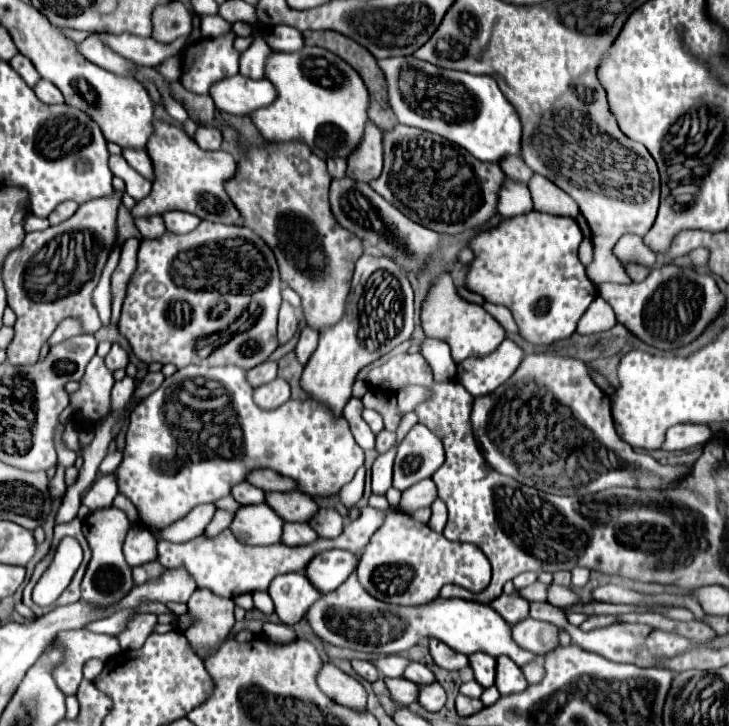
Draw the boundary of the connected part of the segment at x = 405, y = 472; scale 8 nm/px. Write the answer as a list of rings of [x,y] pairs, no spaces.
[[[416,424],[398,446],[392,486],[402,492],[424,478],[432,478],[442,464],[444,448],[440,438],[424,424]]]

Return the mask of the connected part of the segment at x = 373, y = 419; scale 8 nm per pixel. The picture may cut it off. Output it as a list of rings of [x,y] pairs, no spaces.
[[[364,410],[364,420],[368,422],[368,426],[372,428],[372,432],[374,432],[374,434],[378,434],[378,432],[384,428],[380,414],[376,414],[374,410]]]

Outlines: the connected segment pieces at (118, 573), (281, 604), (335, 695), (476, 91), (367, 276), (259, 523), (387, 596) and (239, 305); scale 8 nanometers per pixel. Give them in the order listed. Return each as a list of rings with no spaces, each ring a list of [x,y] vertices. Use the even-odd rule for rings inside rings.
[[[114,506],[96,510],[84,520],[82,530],[92,550],[92,558],[82,580],[82,600],[88,600],[96,606],[108,606],[122,600],[132,590],[134,582],[130,576],[130,566],[126,564],[124,554],[122,554],[122,544],[124,544],[128,528],[130,528],[130,522],[126,514]]]
[[[296,572],[276,576],[274,582],[268,586],[268,594],[274,602],[278,618],[290,626],[302,620],[312,602],[320,598],[320,592],[316,592],[308,578]]]
[[[324,662],[318,670],[316,682],[320,690],[334,702],[348,706],[352,710],[366,710],[366,692],[358,680],[344,674],[332,662]]]
[[[414,56],[384,58],[378,66],[386,76],[388,102],[400,124],[448,138],[482,162],[500,162],[508,154],[520,156],[520,118],[492,76],[446,70]]]
[[[364,254],[356,262],[352,290],[344,318],[320,334],[320,344],[308,360],[300,386],[312,400],[330,406],[334,416],[342,416],[342,408],[352,396],[356,374],[380,356],[406,342],[414,330],[414,292],[404,270],[392,258],[374,258]]]
[[[268,504],[240,506],[230,522],[232,534],[240,542],[252,546],[280,542],[282,526],[284,520]]]
[[[394,510],[386,514],[384,524],[370,538],[366,556],[360,556],[358,580],[378,600],[398,606],[424,606],[438,596],[444,584],[458,584],[470,592],[482,592],[490,582],[490,566],[480,548],[450,542],[410,514]]]
[[[202,220],[196,230],[188,232],[188,234],[162,234],[160,238],[148,240],[144,238],[140,242],[140,250],[138,250],[138,262],[136,262],[136,270],[128,282],[126,288],[126,298],[122,302],[122,314],[120,314],[120,322],[118,322],[118,330],[120,334],[130,342],[132,352],[136,354],[136,358],[140,358],[146,364],[152,362],[160,362],[160,364],[174,364],[176,368],[184,368],[188,364],[196,364],[196,366],[240,366],[242,370],[252,370],[254,366],[262,364],[276,348],[278,348],[278,338],[276,338],[276,322],[278,322],[278,310],[280,310],[280,274],[278,274],[278,264],[276,258],[272,254],[272,250],[266,246],[266,242],[262,238],[258,238],[252,230],[244,228],[244,226],[230,226],[230,224],[216,224],[210,220]],[[224,302],[226,304],[226,312],[222,312],[218,318],[210,318],[210,310]]]

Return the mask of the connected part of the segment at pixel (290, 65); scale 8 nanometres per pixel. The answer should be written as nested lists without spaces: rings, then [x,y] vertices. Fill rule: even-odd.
[[[304,46],[298,52],[272,52],[264,64],[264,76],[276,86],[278,96],[270,106],[264,106],[262,110],[254,110],[250,114],[250,120],[260,130],[260,134],[270,142],[288,142],[288,140],[302,140],[310,146],[310,150],[326,158],[346,158],[360,142],[364,134],[364,126],[368,122],[368,90],[356,70],[348,66],[342,58],[336,54],[316,48],[316,46]]]

